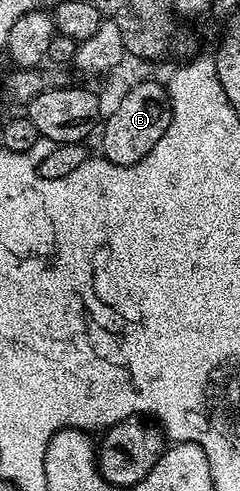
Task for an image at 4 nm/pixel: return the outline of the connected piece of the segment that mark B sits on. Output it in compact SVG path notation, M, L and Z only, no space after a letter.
M143 80L135 84L119 100L119 105L102 121L102 159L117 166L133 166L145 159L157 146L159 139L169 130L171 121L171 99L166 87L155 80Z

